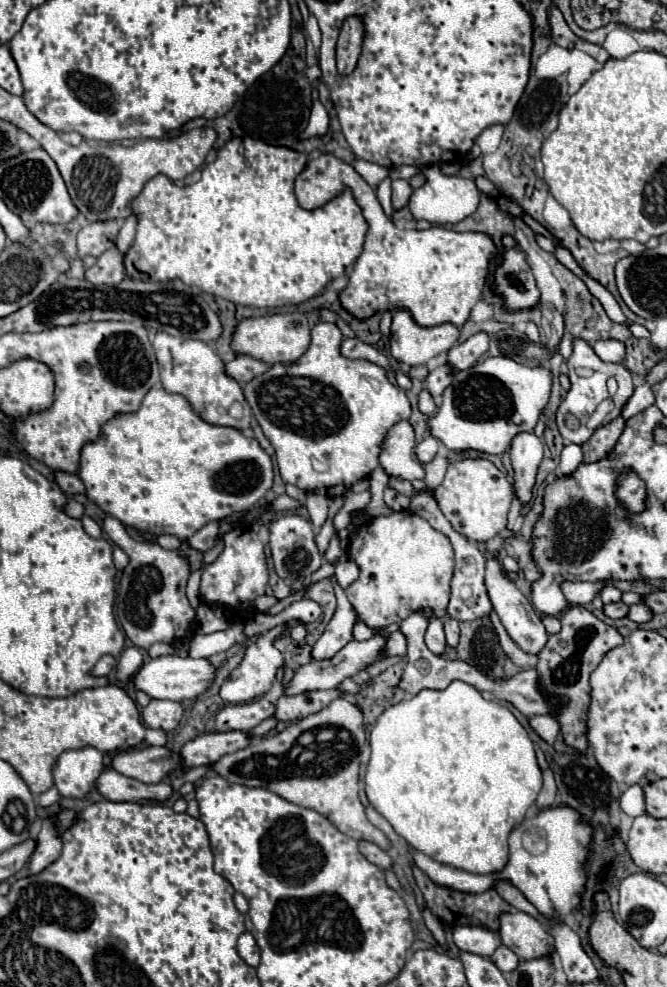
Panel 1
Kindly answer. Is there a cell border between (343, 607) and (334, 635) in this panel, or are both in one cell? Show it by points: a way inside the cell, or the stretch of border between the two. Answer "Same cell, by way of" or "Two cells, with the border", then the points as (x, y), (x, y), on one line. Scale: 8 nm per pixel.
Same cell, by way of (341, 622)

